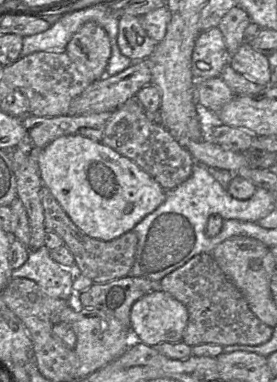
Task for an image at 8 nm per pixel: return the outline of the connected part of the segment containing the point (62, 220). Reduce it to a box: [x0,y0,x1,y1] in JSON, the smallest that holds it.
[40,186,138,284]

